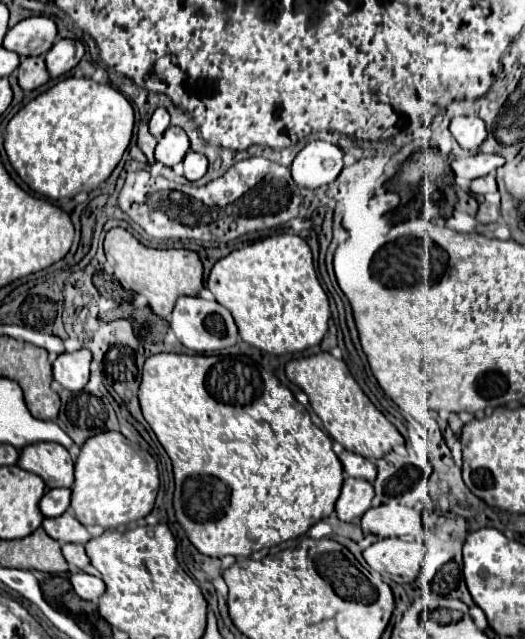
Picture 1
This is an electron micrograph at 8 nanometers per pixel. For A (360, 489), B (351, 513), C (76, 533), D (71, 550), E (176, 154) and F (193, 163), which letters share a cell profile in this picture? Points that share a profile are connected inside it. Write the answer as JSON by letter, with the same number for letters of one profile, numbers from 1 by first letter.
{"A":1,"B":1,"C":2,"D":3,"E":4,"F":5}

